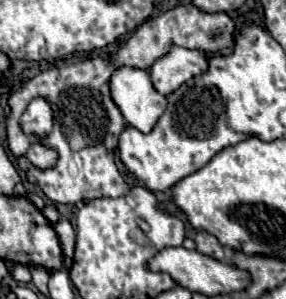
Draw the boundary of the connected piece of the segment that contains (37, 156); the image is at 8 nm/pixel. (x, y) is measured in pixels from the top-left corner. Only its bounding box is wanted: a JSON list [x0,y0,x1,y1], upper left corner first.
[25,140,59,170]

